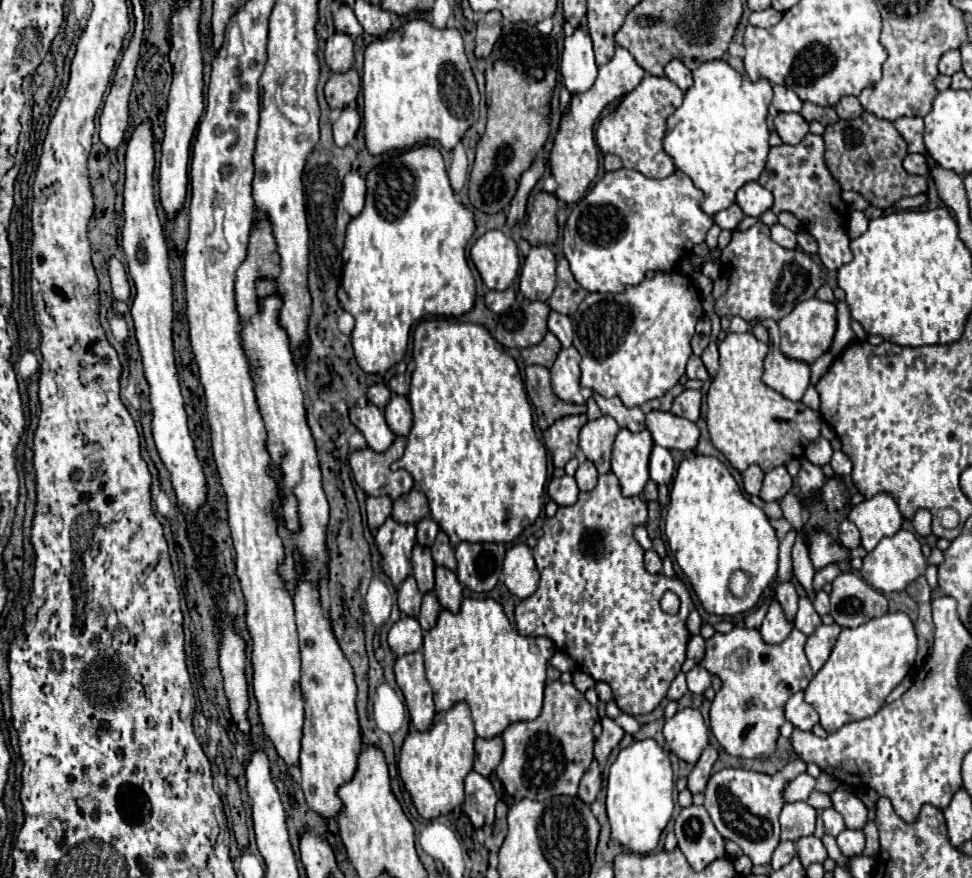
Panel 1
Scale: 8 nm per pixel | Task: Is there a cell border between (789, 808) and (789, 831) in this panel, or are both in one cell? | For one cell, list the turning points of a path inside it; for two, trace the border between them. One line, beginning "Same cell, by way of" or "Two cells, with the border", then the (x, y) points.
Same cell, by way of (792, 820)

